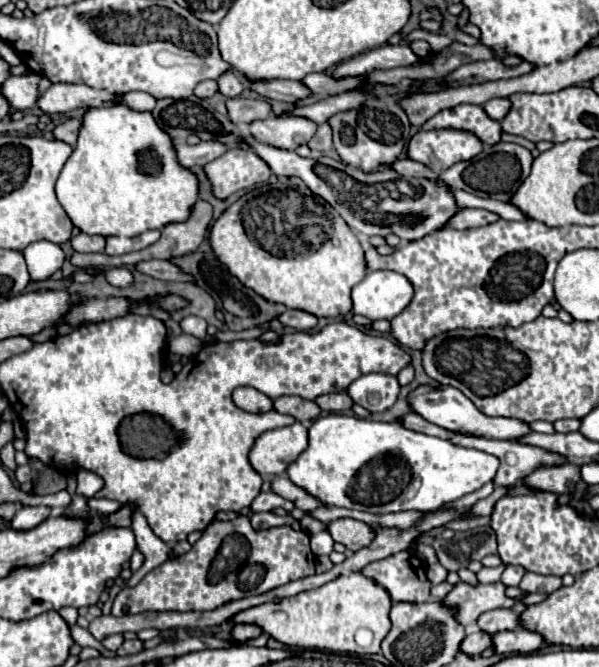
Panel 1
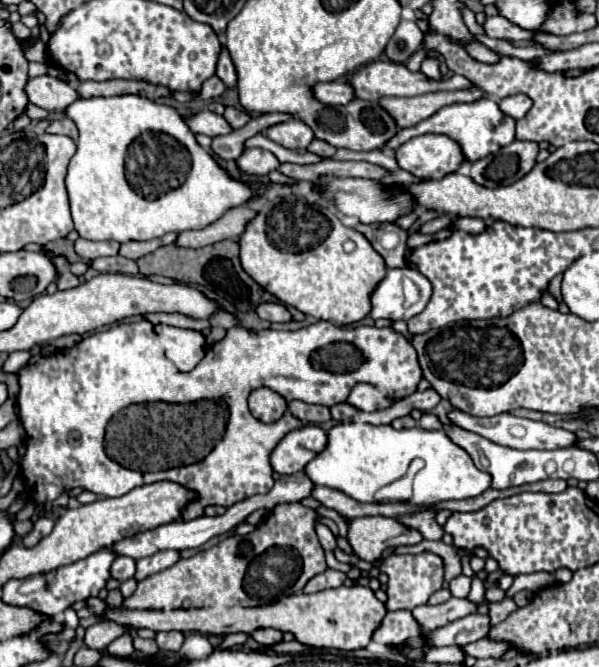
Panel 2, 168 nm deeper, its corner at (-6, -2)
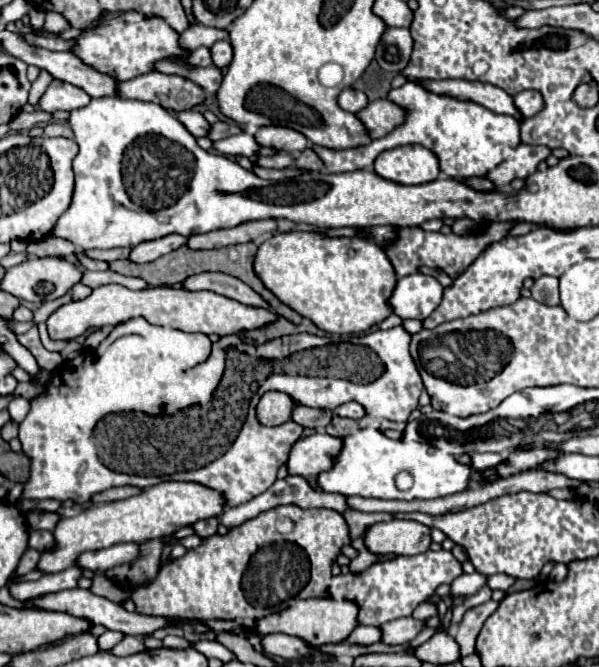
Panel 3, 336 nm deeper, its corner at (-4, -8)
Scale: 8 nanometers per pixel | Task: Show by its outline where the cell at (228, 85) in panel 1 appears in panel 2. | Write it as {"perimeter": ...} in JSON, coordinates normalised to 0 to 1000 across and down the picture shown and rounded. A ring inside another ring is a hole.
{"perimeter":[[[377,72],[367,75],[364,99],[361,99],[361,114],[364,114],[381,132],[394,132],[394,105],[391,105],[391,96],[387,96],[384,81],[381,81]]]}

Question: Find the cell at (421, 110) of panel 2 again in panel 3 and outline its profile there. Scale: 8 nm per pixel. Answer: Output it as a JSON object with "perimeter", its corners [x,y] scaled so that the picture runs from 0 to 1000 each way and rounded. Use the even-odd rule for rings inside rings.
{"perimeter":[[[624,150],[608,165],[601,165],[594,174],[608,183],[608,189],[618,198],[618,207],[638,207],[651,201],[658,192],[674,186],[678,165],[651,150]]]}

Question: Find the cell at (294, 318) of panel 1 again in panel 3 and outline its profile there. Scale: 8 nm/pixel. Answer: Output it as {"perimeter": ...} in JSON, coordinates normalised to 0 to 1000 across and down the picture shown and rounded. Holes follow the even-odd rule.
{"perimeter":[[[341,408],[334,414],[317,414],[307,420],[307,432],[311,435],[351,435],[377,447],[387,447],[407,459],[451,465],[451,456],[434,441],[427,441],[417,429],[371,408]]]}

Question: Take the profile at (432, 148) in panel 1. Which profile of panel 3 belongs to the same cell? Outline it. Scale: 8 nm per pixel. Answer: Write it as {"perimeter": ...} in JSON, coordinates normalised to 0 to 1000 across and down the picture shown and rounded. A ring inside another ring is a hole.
{"perimeter":[[[684,216],[638,228],[624,243],[624,255],[664,276],[711,276],[731,267],[735,243],[721,225]]]}

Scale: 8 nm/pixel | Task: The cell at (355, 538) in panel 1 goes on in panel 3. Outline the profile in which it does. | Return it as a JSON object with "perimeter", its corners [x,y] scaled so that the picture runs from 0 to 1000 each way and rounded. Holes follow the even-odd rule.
{"perimeter":[[[651,780],[624,786],[608,801],[608,819],[621,831],[691,834],[718,819],[718,795],[688,780]]]}

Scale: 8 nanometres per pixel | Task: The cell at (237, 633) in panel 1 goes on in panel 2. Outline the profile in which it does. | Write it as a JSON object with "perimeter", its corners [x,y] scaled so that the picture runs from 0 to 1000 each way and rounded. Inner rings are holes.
{"perimeter":[[[437,942],[437,945],[424,945],[421,957],[437,969],[457,969],[457,966],[471,963],[471,948],[454,945],[454,942]]]}

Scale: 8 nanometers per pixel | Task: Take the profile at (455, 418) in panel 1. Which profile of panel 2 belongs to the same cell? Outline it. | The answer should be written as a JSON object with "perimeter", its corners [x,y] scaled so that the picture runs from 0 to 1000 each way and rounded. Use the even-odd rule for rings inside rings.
{"perimeter":[[[758,612],[748,624],[761,639],[785,645],[785,648],[795,648],[795,651],[801,651],[801,654],[828,663],[828,666],[848,669],[848,672],[925,675],[925,672],[952,672],[952,669],[958,669],[958,663],[965,663],[965,654],[958,648],[948,648],[942,642],[925,642],[925,639],[915,639],[908,633],[895,633],[895,630],[885,630],[885,627],[865,627],[865,624],[855,624],[855,621],[831,621],[825,627],[795,627],[795,624],[775,621],[775,618]]]}

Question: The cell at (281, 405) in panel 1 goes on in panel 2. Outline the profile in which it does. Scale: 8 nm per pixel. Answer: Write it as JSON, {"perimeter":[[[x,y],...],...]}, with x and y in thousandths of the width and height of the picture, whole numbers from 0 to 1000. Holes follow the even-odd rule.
{"perimeter":[[[487,600],[481,606],[481,615],[501,627],[508,636],[541,636],[551,630],[551,615],[544,609],[518,609],[501,600]]]}

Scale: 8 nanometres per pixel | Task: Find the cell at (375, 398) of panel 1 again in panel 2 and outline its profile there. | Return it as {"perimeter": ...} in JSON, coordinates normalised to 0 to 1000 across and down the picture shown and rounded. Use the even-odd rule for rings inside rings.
{"perimeter":[[[594,576],[578,600],[584,609],[604,615],[604,618],[628,618],[628,615],[641,615],[648,609],[654,609],[658,603],[641,594],[628,579],[621,576]]]}

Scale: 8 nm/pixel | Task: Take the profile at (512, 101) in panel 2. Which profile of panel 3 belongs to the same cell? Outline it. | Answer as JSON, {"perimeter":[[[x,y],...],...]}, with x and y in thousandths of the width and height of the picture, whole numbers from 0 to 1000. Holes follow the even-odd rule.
{"perimeter":[[[875,135],[868,141],[858,144],[858,159],[865,162],[865,168],[871,171],[871,177],[885,177],[891,171],[898,171],[908,159],[902,138],[895,135]]]}

